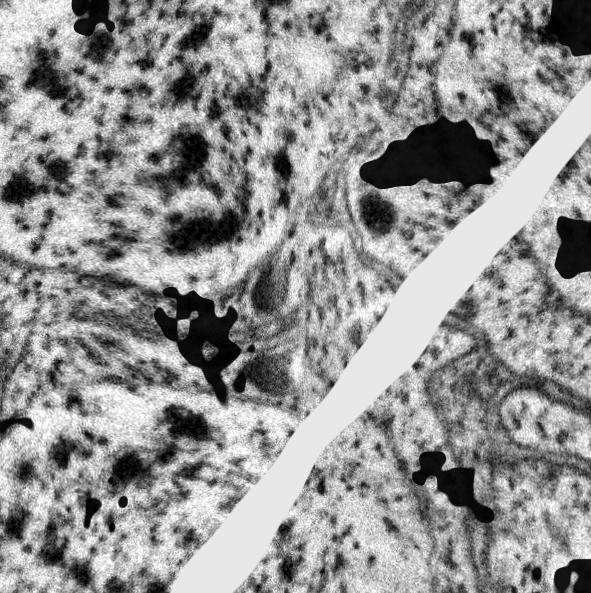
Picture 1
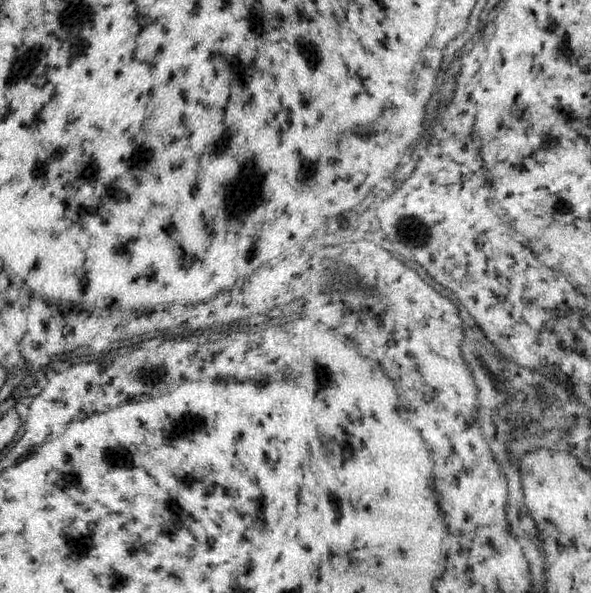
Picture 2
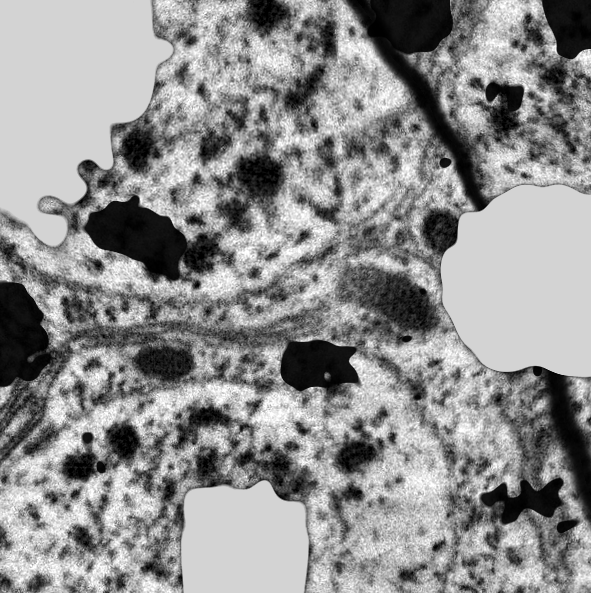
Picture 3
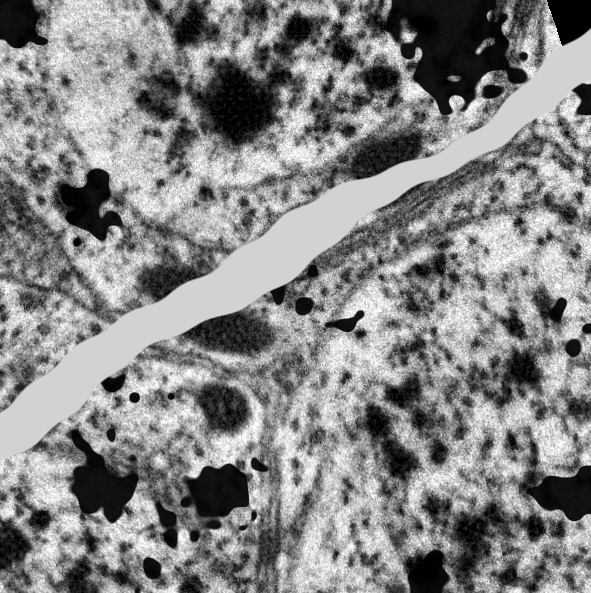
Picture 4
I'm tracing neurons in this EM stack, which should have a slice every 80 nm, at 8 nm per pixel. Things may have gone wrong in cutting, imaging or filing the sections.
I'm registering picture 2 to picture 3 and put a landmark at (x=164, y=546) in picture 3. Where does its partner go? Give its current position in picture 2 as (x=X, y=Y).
(x=178, y=558)

